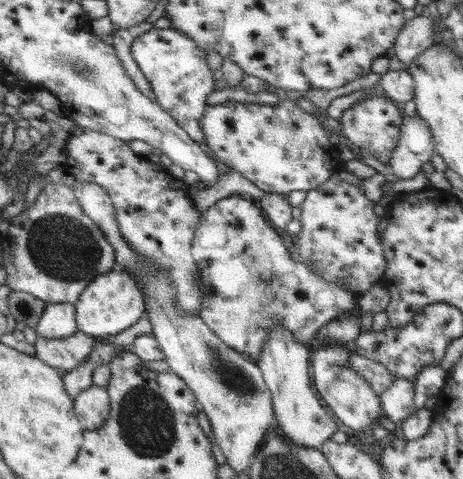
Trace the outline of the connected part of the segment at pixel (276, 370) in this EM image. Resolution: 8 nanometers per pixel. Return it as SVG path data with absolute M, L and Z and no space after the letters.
M278 322L270 328L269 339L260 354L258 365L263 369L266 383L274 396L276 420L284 438L297 446L320 449L339 430L339 424L337 417L329 416L311 386L309 364L312 362L309 362L309 356L312 356L312 350L301 345L293 332Z

